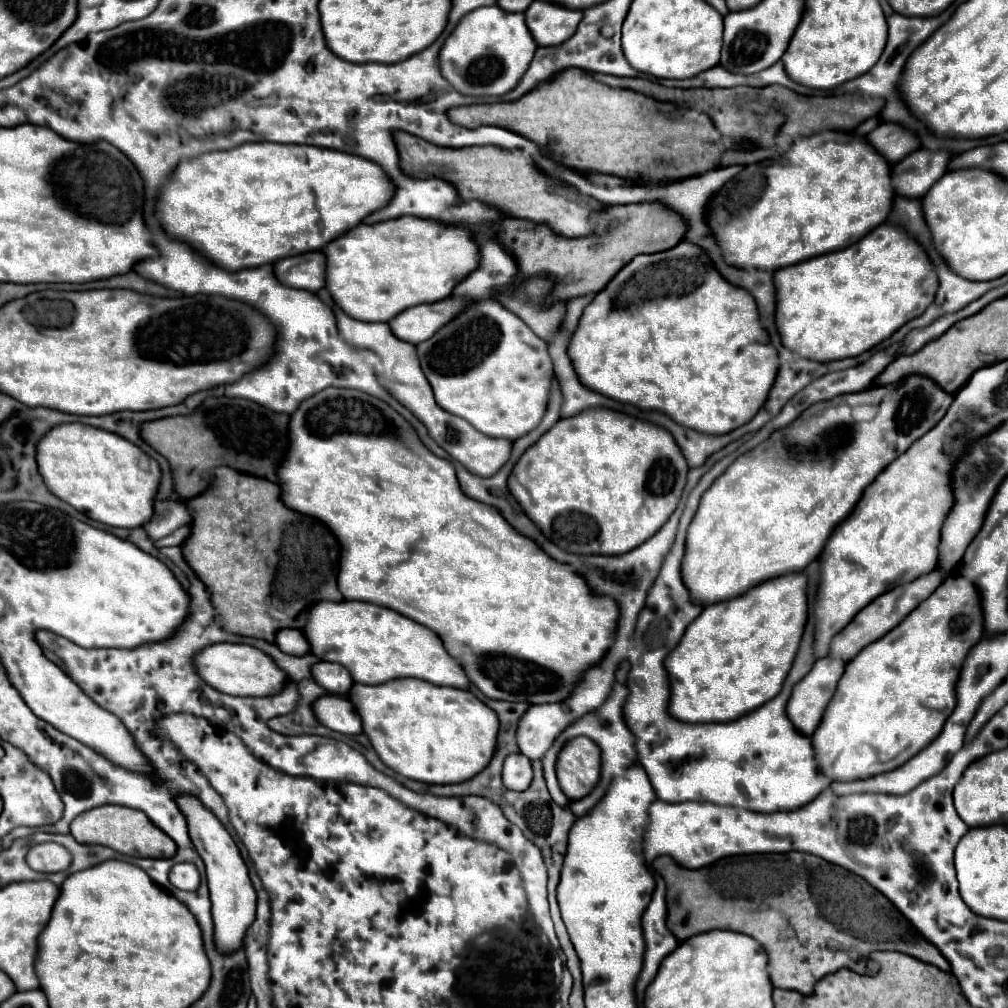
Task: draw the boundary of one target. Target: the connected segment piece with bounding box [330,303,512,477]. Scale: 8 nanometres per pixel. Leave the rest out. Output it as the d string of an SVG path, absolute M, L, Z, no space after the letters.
M332 303L330 307L334 309L334 313L338 317L338 329L340 329L340 335L344 337L344 341L348 341L354 347L372 349L374 353L378 353L382 357L382 369L380 369L380 375L384 377L382 385L428 427L430 435L434 437L434 441L440 447L444 447L468 471L472 471L480 477L492 477L494 473L498 473L498 469L510 459L512 441L510 439L486 437L484 433L478 433L478 429L474 429L466 419L460 419L460 417L440 409L440 405L434 401L434 393L430 389L430 383L426 381L426 375L422 373L418 353L416 353L416 345L398 339L390 331L388 323L358 321L358 319L348 317L336 303Z

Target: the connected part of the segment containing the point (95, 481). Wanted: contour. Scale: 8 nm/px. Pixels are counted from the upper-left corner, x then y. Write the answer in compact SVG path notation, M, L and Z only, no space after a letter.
M62 423L42 437L42 443L38 443L38 469L48 489L56 493L56 497L62 497L62 501L86 513L94 521L126 529L142 527L146 521L150 521L150 513L154 513L154 495L162 477L158 461L146 455L138 445L116 433L82 423Z

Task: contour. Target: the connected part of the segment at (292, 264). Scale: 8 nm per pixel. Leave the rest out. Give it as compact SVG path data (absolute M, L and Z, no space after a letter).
M322 251L302 253L274 263L280 283L306 291L320 291L326 285L326 255Z

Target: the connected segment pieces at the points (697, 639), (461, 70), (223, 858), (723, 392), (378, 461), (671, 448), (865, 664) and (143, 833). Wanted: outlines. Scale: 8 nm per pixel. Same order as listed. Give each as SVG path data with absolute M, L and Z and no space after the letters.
M788 573L786 577L764 581L744 595L704 607L700 617L688 625L682 641L666 659L672 689L670 713L684 723L726 723L774 699L782 689L804 635L808 621L806 589L808 577L804 573Z
M498 5L480 7L464 15L456 29L446 37L438 53L438 67L442 77L462 95L504 95L518 85L536 47L538 45L526 29L524 13L506 13Z
M182 793L176 795L178 809L186 817L190 839L206 865L206 877L210 887L210 901L212 901L212 917L214 917L214 939L222 953L232 953L244 945L246 929L252 925L256 915L256 891L248 877L248 867L240 857L240 851L226 831L226 827L214 817L210 809L206 809L198 797Z
M682 241L668 251L660 251L660 253L652 253L652 255L636 255L584 309L580 325L578 325L576 333L572 335L568 353L570 353L570 359L574 363L574 369L580 377L580 381L586 387L590 387L606 397L612 397L620 403L636 405L644 411L646 409L662 411L684 427L690 427L690 429L702 431L702 433L710 433L710 435L724 435L724 433L730 433L730 431L742 427L746 421L750 421L754 417L754 413L758 413L758 409L764 405L764 401L770 393L770 385L774 385L774 377L778 371L778 351L772 347L772 343L766 341L764 335L768 335L768 329L766 329L766 325L762 325L762 317L760 317L754 297L746 289L730 285L716 271L708 253L700 245Z
M328 387L322 393L316 393L314 397L306 399L290 419L290 449L286 455L286 461L278 469L280 485L284 489L282 501L300 513L312 515L320 519L324 525L332 529L332 533L342 543L342 563L338 573L338 587L346 599L360 599L368 601L380 607L390 607L398 611L404 617L410 617L412 621L432 629L438 633L446 645L446 651L460 661L470 681L490 699L504 699L504 701L524 701L530 705L538 703L558 703L572 695L576 685L580 683L580 677L592 667L602 661L602 657L608 653L610 645L616 639L616 625L620 617L618 603L608 595L596 595L586 579L576 573L574 567L564 565L548 557L532 539L522 537L498 509L492 505L482 505L480 501L474 501L470 497L464 497L458 479L456 469L448 459L436 457L424 443L420 441L416 429L388 403L378 401L378 397L370 397L368 393L362 393L358 389L336 389Z
M592 407L574 417L560 419L538 443L526 449L510 475L510 493L542 533L564 551L620 555L642 545L668 521L682 497L686 475L686 459L670 431L614 409Z
M954 573L956 577L948 577L926 601L922 601L900 625L896 625L890 633L886 633L886 637L874 641L874 645L868 645L866 649L862 649L862 653L858 653L858 657L854 657L854 661L848 661L846 665L846 673L842 675L840 683L838 683L838 689L830 701L830 705L826 707L826 715L820 723L820 727L816 729L816 733L812 735L814 739L814 753L816 753L816 761L818 761L818 767L822 769L822 773L832 779L832 781L854 781L854 779L862 779L862 777L872 777L872 775L878 775L878 773L884 773L884 771L892 771L900 765L904 765L908 759L912 759L916 753L920 753L926 745L930 745L942 731L946 719L950 717L950 713L954 711L956 707L956 683L958 683L958 677L960 677L960 669L962 669L962 663L968 655L968 651L982 639L984 635L984 615L980 613L980 593L978 589L974 587L974 583L966 581L964 577L960 577L960 573Z
M102 805L102 807L90 809L82 815L78 815L70 825L70 833L78 843L106 845L118 853L132 855L132 857L164 859L164 857L172 857L176 853L176 843L162 829L158 829L146 817L144 811L136 811L130 807L120 807L120 805Z

